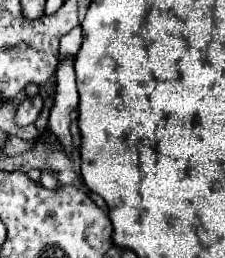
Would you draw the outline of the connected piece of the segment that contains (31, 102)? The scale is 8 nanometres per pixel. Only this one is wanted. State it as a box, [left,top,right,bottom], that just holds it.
[16,97,42,125]

